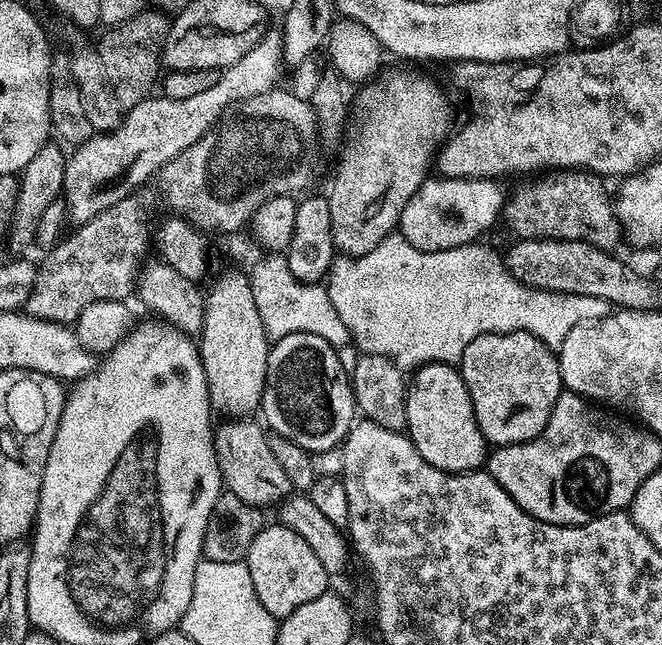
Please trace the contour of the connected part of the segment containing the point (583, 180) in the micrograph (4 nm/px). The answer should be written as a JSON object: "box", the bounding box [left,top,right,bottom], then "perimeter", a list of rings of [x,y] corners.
{"box":[506,170,622,252],"perimeter":[[[576,170],[562,176],[561,180],[544,180],[541,184],[526,189],[517,196],[513,204],[511,201],[507,205],[506,220],[508,216],[508,224],[517,232],[516,236],[521,240],[581,240],[606,252],[616,250],[620,240],[622,244],[622,225],[616,217],[613,197],[608,197],[608,192],[604,189],[605,181],[587,170]]]}

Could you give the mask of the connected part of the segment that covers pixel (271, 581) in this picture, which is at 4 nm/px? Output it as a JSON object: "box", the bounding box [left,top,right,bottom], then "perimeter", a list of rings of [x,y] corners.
{"box":[246,522,330,618],"perimeter":[[[279,522],[269,523],[258,534],[258,538],[254,538],[246,563],[258,602],[270,615],[277,618],[294,614],[298,606],[314,602],[314,598],[318,598],[330,588],[328,571],[322,566],[322,562],[318,562],[314,550],[310,550],[310,545],[298,534],[294,534],[294,530]]]}

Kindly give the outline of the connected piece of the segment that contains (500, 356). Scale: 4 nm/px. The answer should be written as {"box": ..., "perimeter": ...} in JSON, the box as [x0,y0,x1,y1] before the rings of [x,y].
{"box":[458,334,562,446],"perimeter":[[[482,334],[466,346],[458,365],[484,439],[492,446],[521,444],[540,436],[562,391],[557,353],[534,334]]]}

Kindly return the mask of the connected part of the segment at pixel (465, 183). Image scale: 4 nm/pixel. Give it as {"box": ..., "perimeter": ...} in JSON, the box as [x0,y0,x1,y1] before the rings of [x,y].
{"box":[398,178,506,254],"perimeter":[[[443,178],[425,179],[420,189],[406,202],[406,206],[400,212],[398,225],[399,235],[404,237],[410,246],[422,250],[425,254],[430,252],[449,252],[451,248],[457,248],[463,244],[470,244],[481,239],[483,232],[488,232],[496,224],[496,219],[501,219],[506,208],[504,200],[503,183],[496,180],[445,180]]]}

